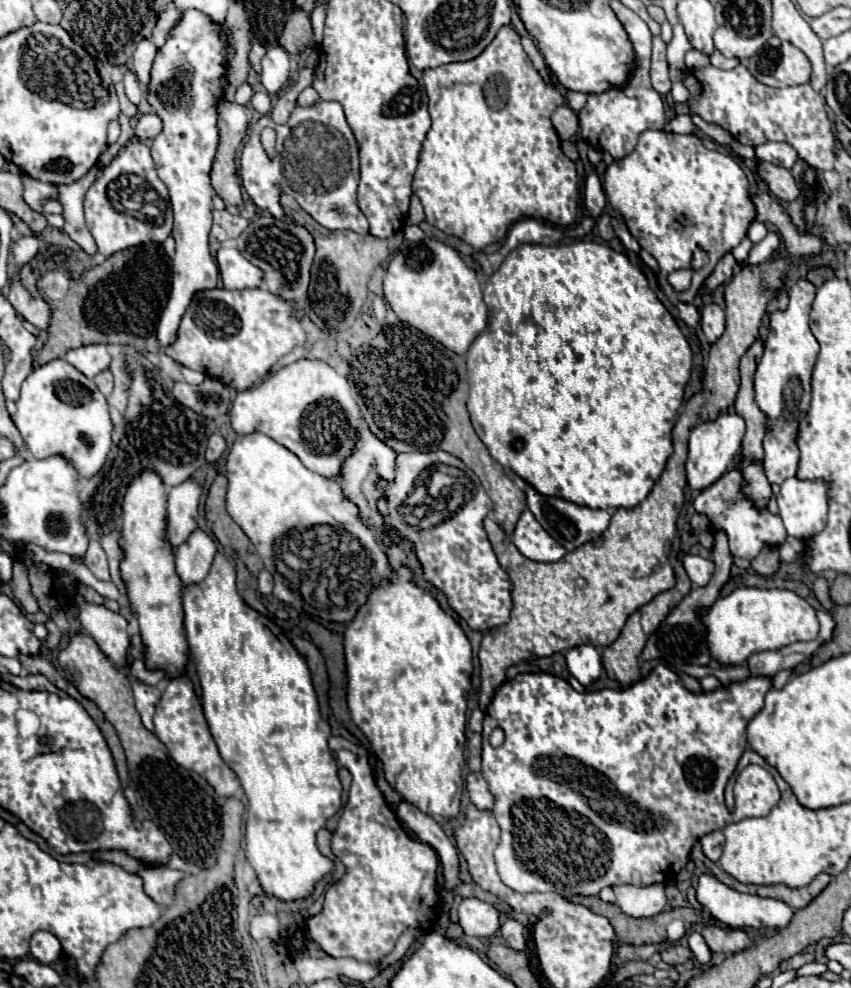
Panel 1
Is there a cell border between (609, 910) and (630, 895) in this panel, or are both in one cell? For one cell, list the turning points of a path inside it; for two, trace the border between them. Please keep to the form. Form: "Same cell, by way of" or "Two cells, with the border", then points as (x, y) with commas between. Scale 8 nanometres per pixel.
Two cells, with the border (615, 902), (622, 909), (623, 913), (635, 918), (653, 917), (658, 915), (658, 913), (662, 913), (667, 908)

